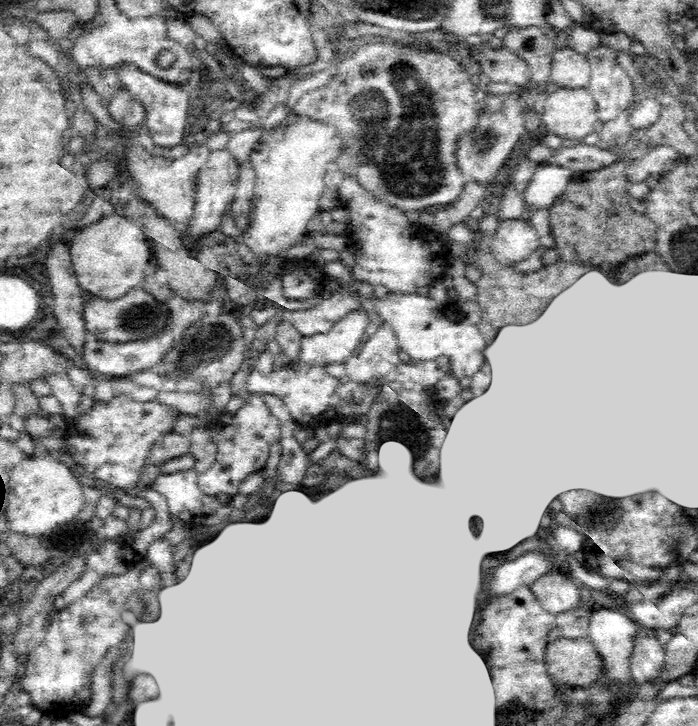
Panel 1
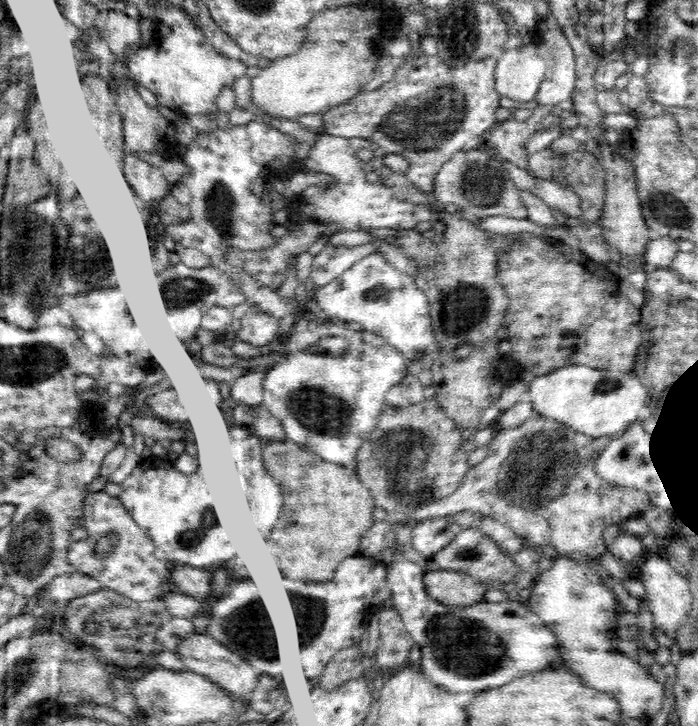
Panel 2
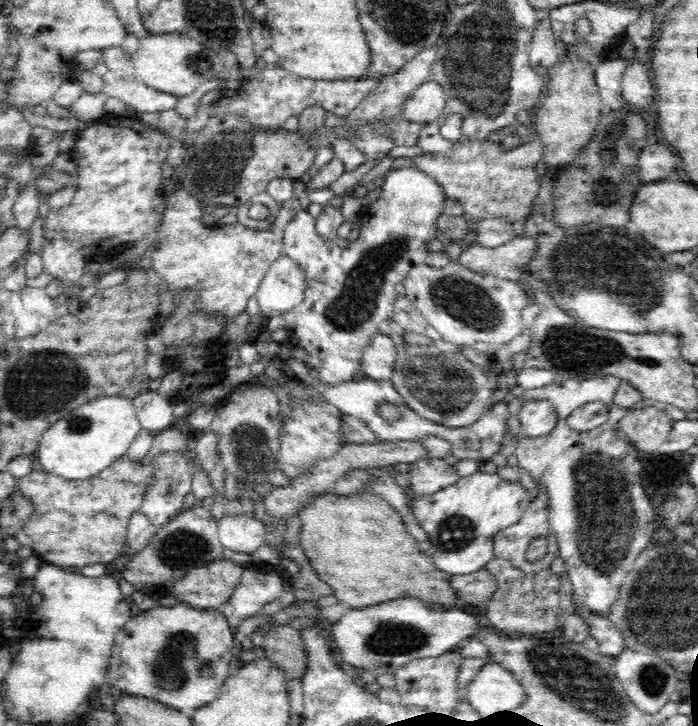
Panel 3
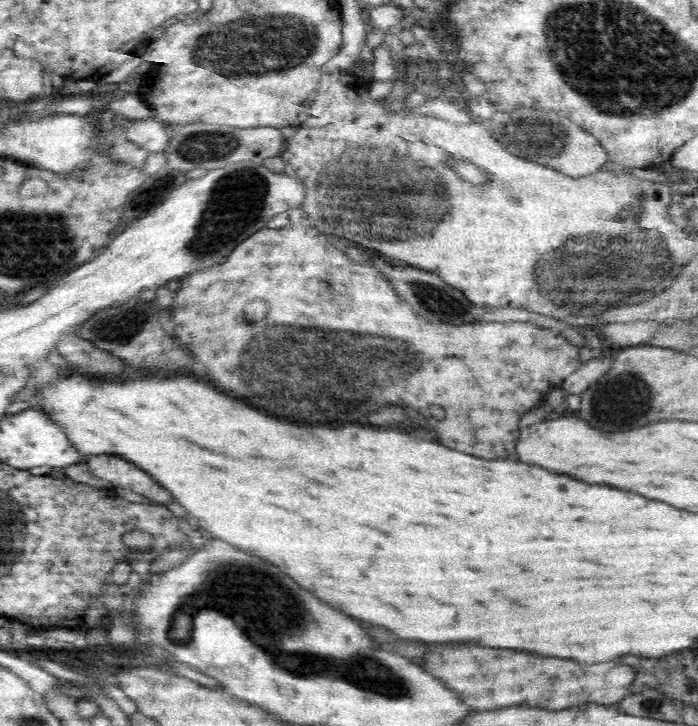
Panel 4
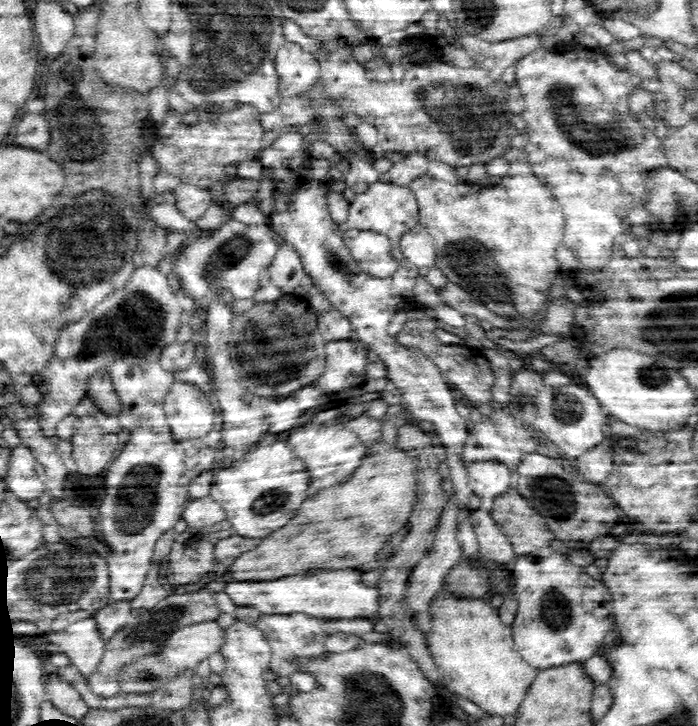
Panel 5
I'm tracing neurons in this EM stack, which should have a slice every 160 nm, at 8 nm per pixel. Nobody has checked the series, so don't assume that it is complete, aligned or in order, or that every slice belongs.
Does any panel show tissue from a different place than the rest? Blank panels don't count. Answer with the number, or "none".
4

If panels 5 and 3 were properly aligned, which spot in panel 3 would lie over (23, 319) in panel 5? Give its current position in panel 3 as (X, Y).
(688, 334)

